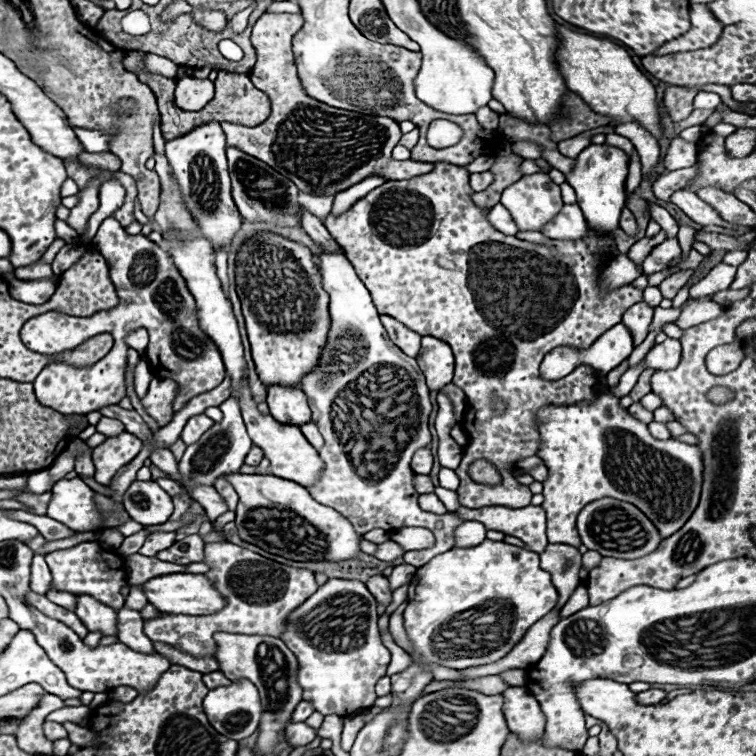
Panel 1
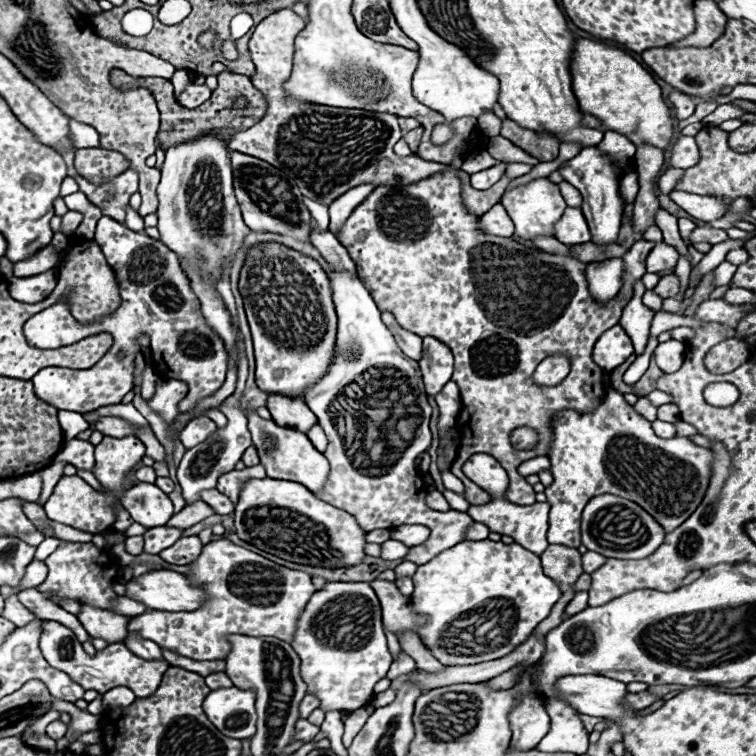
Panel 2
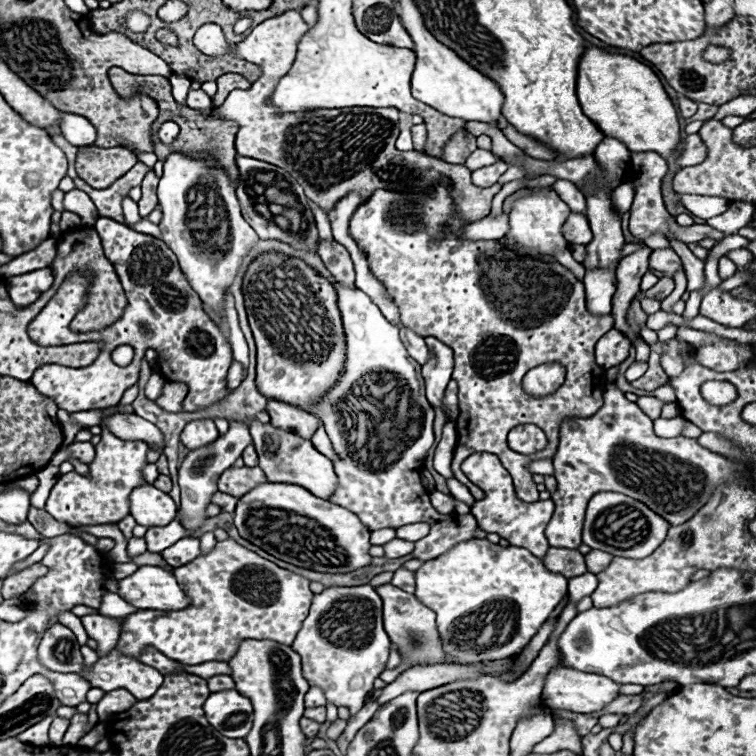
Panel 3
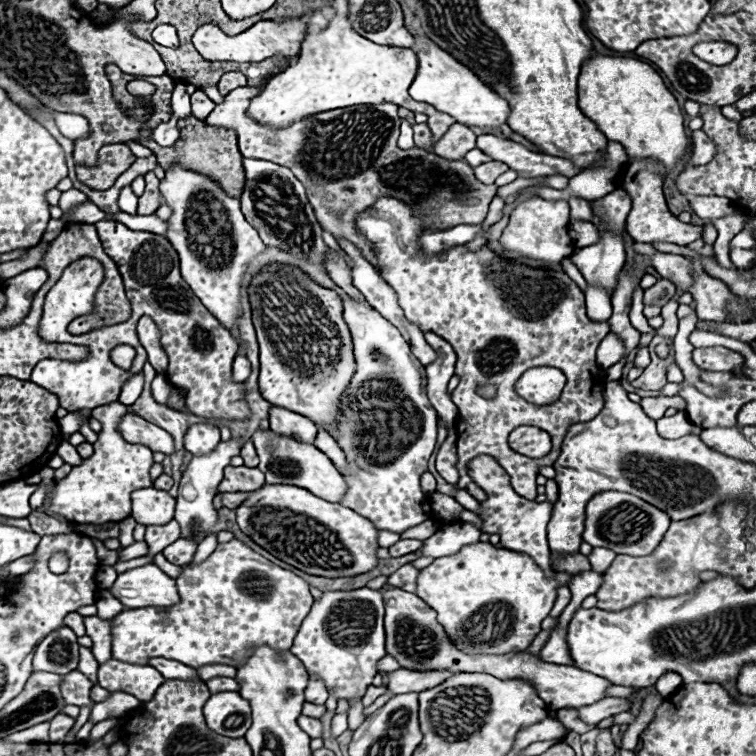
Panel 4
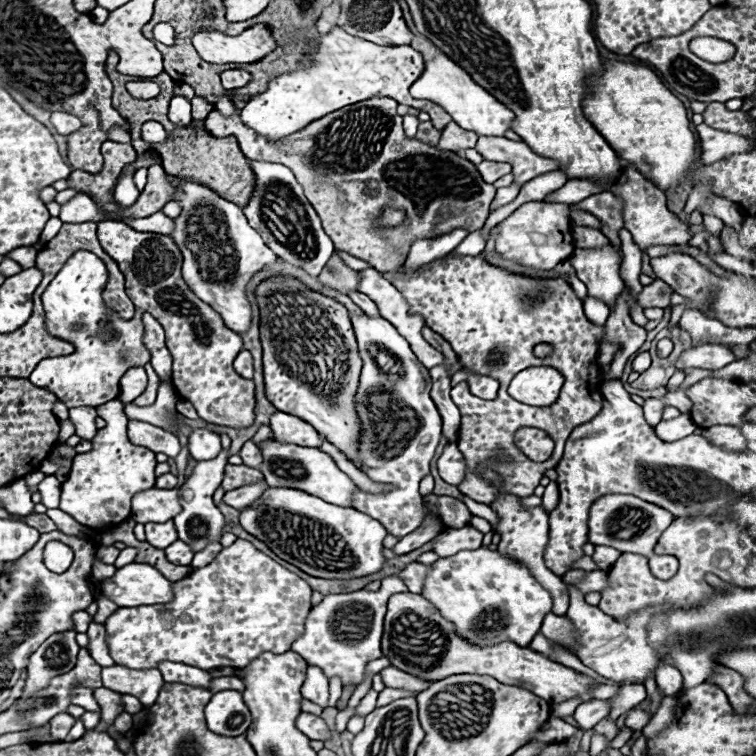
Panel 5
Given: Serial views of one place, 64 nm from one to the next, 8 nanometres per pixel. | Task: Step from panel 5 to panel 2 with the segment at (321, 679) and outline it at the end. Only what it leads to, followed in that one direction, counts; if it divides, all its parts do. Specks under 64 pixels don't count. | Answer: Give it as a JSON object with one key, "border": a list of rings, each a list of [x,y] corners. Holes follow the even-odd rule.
{"border":[[[306,694],[304,696],[304,700],[302,700],[302,704],[300,704],[300,716],[302,718],[308,718],[308,714],[314,710],[314,708],[318,708],[318,698],[316,696],[312,696],[312,694]]]}

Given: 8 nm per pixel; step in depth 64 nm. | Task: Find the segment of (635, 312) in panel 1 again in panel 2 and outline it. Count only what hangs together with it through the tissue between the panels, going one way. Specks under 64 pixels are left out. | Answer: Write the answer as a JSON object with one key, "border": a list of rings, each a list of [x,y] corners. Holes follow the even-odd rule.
{"border":[[[640,280],[640,282],[636,282],[634,296],[632,296],[632,300],[624,306],[624,312],[622,312],[622,318],[620,318],[620,324],[622,324],[622,328],[626,330],[626,334],[632,338],[634,352],[636,352],[638,356],[644,354],[646,340],[648,340],[650,320],[652,320],[652,316],[654,316],[654,312],[648,310],[648,308],[642,304],[642,294],[644,294],[644,284],[642,284],[642,280]]]}

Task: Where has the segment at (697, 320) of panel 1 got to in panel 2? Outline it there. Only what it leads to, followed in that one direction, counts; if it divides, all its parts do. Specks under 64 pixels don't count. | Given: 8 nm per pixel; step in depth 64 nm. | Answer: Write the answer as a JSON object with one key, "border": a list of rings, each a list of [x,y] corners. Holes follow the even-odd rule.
{"border":[[[710,298],[710,300],[704,300],[694,318],[700,318],[700,320],[706,320],[706,322],[720,322],[720,324],[726,324],[726,326],[732,326],[736,328],[738,322],[744,318],[744,310],[742,306],[738,304],[728,304],[726,300],[722,298]]]}

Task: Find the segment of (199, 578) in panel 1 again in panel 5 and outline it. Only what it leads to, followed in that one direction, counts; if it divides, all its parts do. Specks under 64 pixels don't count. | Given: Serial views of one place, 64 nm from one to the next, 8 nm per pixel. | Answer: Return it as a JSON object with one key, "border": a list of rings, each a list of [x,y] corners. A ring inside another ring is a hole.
{"border":[[[126,564],[116,570],[112,578],[100,582],[102,594],[118,606],[144,606],[162,604],[172,598],[170,580],[166,580],[154,566],[148,564]]]}

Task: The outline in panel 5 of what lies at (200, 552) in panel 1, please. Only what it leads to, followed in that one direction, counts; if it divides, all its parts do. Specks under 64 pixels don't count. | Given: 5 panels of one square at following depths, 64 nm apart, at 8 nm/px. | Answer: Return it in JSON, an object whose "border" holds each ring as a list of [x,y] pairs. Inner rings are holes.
{"border":[[[176,540],[172,546],[168,546],[166,550],[166,558],[172,562],[172,564],[180,564],[180,566],[190,566],[190,560],[194,556],[192,548],[180,540]]]}

